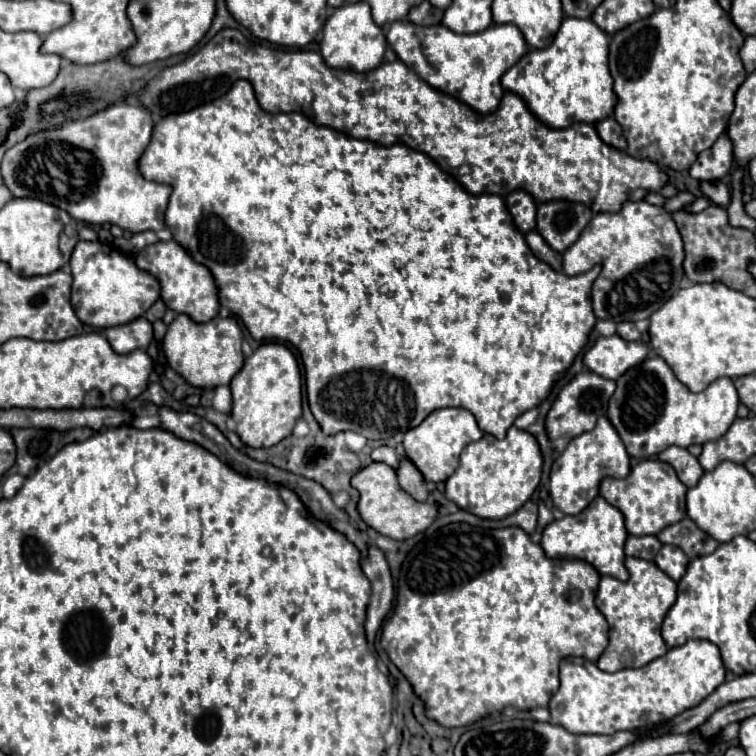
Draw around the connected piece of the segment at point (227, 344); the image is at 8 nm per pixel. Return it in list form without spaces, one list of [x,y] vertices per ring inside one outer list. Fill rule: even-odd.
[[[177,315],[173,323],[167,327],[163,339],[163,351],[169,361],[169,367],[179,373],[189,385],[205,389],[205,387],[219,387],[229,385],[235,373],[243,365],[241,353],[243,333],[239,323],[233,317],[215,317],[207,323],[193,323],[187,315]]]

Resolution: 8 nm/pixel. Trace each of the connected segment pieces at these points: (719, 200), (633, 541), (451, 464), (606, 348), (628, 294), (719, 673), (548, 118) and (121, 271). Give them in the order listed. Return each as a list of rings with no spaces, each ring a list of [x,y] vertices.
[[[701,181],[700,190],[714,204],[727,206],[731,201],[730,186],[723,181]]]
[[[629,535],[627,543],[625,543],[625,555],[641,557],[641,559],[647,559],[647,561],[651,561],[657,555],[657,549],[661,549],[661,543],[653,535],[645,535],[645,537]]]
[[[447,407],[433,411],[421,425],[409,429],[403,439],[405,457],[421,471],[425,481],[441,483],[453,475],[453,471],[459,465],[459,455],[463,447],[471,441],[479,441],[483,437],[483,431],[477,427],[475,417],[461,407]]]
[[[619,335],[599,337],[583,355],[585,367],[605,379],[617,379],[629,367],[639,365],[649,355],[643,341],[625,341]]]
[[[627,201],[619,213],[597,213],[589,225],[583,229],[581,237],[563,253],[563,271],[567,275],[579,275],[587,269],[601,265],[601,275],[593,283],[593,313],[597,319],[609,319],[615,323],[621,321],[641,321],[649,319],[653,311],[657,311],[675,291],[681,287],[683,279],[683,241],[677,231],[671,213],[663,207],[655,207],[647,201]]]
[[[687,641],[639,669],[621,669],[617,673],[605,673],[583,657],[565,657],[559,679],[561,687],[549,703],[551,723],[563,725],[569,733],[607,735],[659,725],[697,707],[725,681],[725,667],[717,645],[711,641]]]
[[[567,17],[551,45],[525,53],[503,75],[501,85],[521,95],[537,119],[553,129],[563,129],[573,123],[597,123],[609,117],[617,103],[607,67],[607,47],[609,37],[591,19]]]
[[[79,241],[73,249],[71,261],[71,305],[83,325],[107,329],[125,325],[145,315],[145,311],[159,299],[159,283],[153,275],[135,267],[119,249],[101,241]]]

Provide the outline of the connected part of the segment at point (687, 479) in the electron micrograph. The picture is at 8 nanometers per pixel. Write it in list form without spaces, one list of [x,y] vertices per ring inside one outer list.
[[[671,445],[671,447],[663,449],[657,457],[659,457],[661,461],[669,463],[669,465],[675,469],[675,473],[679,475],[681,483],[687,485],[687,487],[697,485],[699,477],[703,475],[703,469],[701,469],[697,457],[693,457],[693,455],[691,455],[687,449],[683,449],[683,447]]]

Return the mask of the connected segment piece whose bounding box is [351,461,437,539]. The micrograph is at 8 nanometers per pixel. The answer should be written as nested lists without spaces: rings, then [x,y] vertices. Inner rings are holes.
[[[373,461],[371,465],[359,469],[351,477],[351,487],[355,487],[359,491],[357,511],[359,511],[361,519],[369,527],[373,527],[377,533],[387,535],[391,539],[409,539],[409,537],[425,531],[433,523],[433,519],[437,517],[435,501],[419,503],[413,497],[409,497],[409,493],[405,493],[399,487],[397,473],[389,465],[385,465],[385,463]]]

